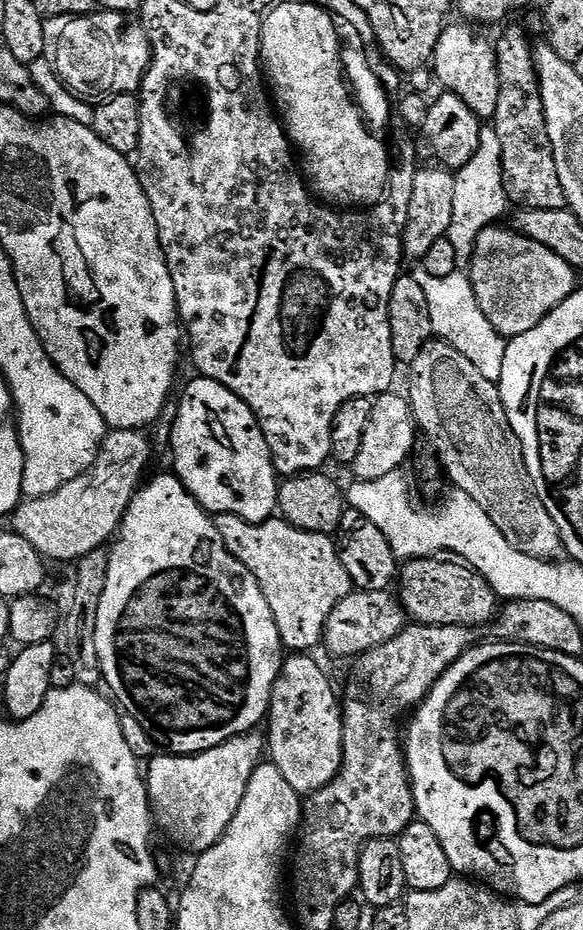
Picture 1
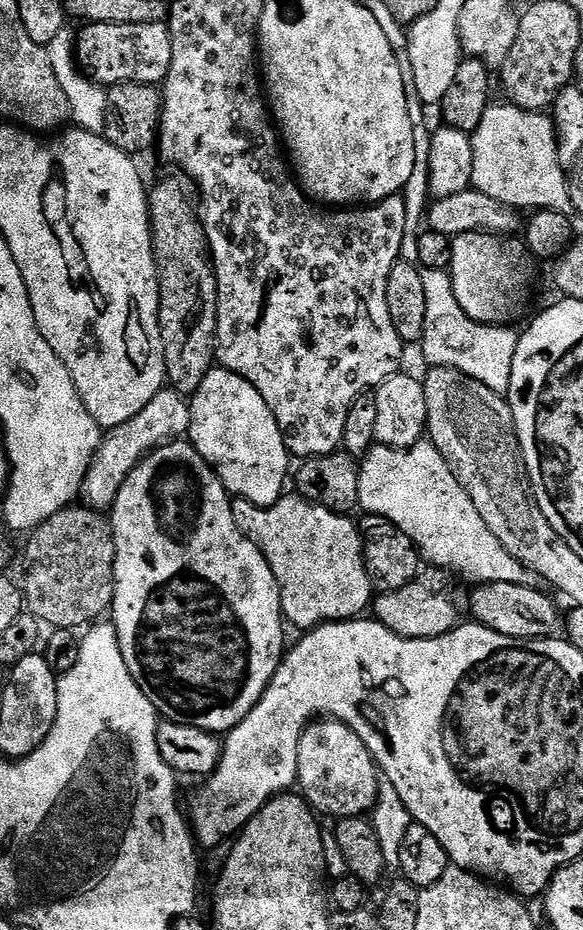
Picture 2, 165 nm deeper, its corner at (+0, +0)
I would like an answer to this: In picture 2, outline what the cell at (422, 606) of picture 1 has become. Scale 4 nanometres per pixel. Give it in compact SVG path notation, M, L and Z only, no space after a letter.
M494 582L483 586L476 586L472 592L472 616L471 619L478 624L485 624L490 630L494 630L503 636L509 636L515 640L546 640L557 635L562 628L562 612L556 609L556 604L544 592L539 592L539 587L530 584L511 584L510 582Z

